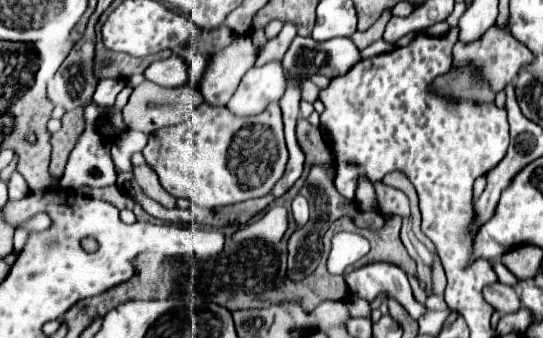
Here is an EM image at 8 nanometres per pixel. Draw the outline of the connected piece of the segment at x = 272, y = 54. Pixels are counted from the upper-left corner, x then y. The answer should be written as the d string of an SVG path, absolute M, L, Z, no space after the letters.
M268 40L266 48L262 50L262 54L260 54L258 60L256 60L256 66L264 66L266 62L274 62L274 60L280 62L280 60L284 58L290 42L292 42L292 40Z

